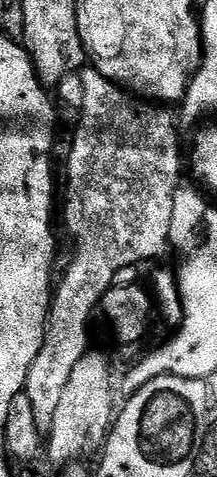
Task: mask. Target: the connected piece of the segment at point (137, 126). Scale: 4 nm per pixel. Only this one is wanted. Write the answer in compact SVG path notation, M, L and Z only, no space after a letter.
M85 68L80 75L83 80L83 104L79 108L77 125L73 130L73 147L67 159L69 191L65 194L65 226L70 236L77 238L77 255L66 268L65 279L56 283L48 309L45 343L31 364L23 391L35 408L35 424L39 424L42 432L52 428L59 399L63 397L63 388L67 388L67 380L71 380L75 364L90 353L89 321L93 318L93 309L104 303L106 292L118 281L117 273L144 258L157 258L167 250L171 212L175 212L175 192L183 182L181 138L177 135L178 119L175 114L173 119L169 111L172 109L134 96L116 82L107 80L98 70Z

